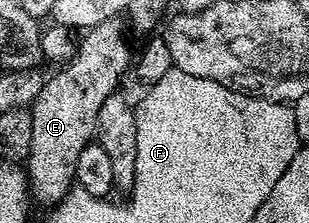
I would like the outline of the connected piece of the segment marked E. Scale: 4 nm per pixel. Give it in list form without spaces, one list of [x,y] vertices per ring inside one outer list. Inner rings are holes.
[[[119,17],[105,19],[82,34],[73,59],[62,66],[60,73],[48,76],[41,87],[41,95],[31,106],[33,137],[25,158],[25,172],[29,193],[46,207],[54,207],[71,192],[76,184],[77,159],[85,146],[92,144],[97,127],[97,111],[101,103],[120,88],[119,80],[133,61],[127,46],[128,34]]]

